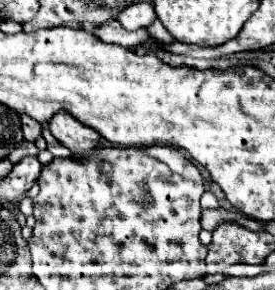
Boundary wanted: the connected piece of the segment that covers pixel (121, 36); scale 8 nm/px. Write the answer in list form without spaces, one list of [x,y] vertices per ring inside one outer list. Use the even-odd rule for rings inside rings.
[[[110,19],[110,23],[104,23],[104,27],[100,29],[94,29],[94,33],[92,33],[94,37],[100,37],[104,43],[116,43],[116,45],[122,45],[122,47],[126,47],[126,49],[130,49],[130,47],[136,47],[138,43],[142,43],[142,41],[150,41],[152,37],[148,35],[148,31],[142,27],[142,29],[138,29],[138,31],[126,31],[126,29],[122,29],[120,25],[118,25],[118,21],[116,19]]]

